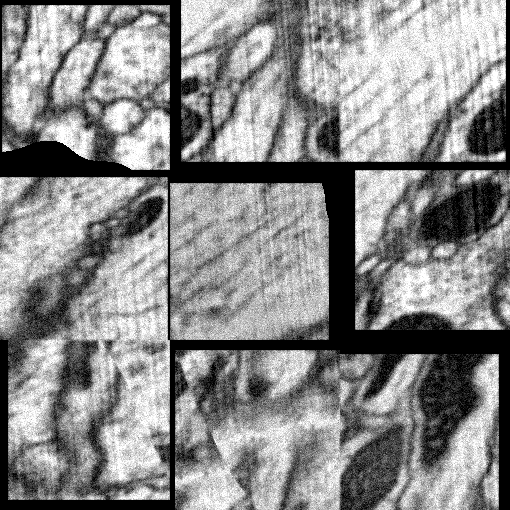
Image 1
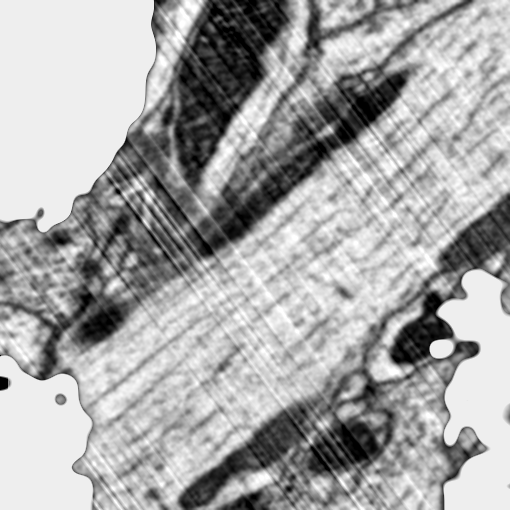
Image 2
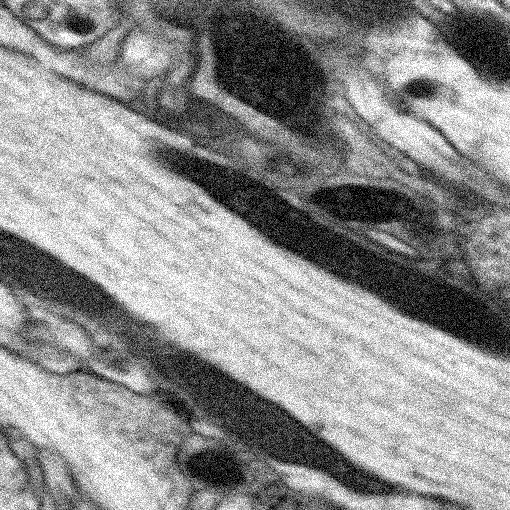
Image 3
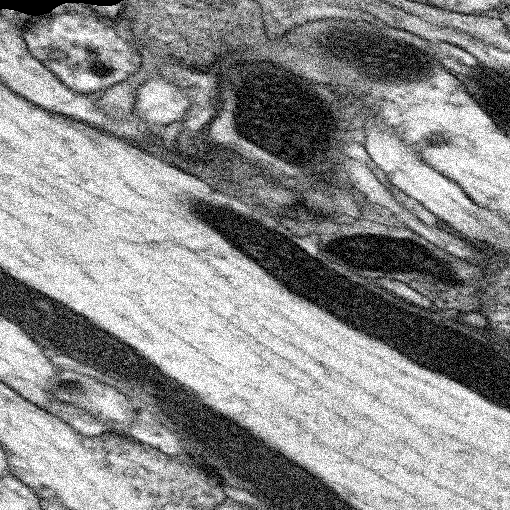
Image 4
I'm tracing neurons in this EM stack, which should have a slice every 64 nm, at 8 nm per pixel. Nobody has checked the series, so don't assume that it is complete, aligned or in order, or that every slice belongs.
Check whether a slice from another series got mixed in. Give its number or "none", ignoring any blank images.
none

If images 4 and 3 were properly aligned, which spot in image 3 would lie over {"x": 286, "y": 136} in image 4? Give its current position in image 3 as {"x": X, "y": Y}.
{"x": 268, "y": 89}

